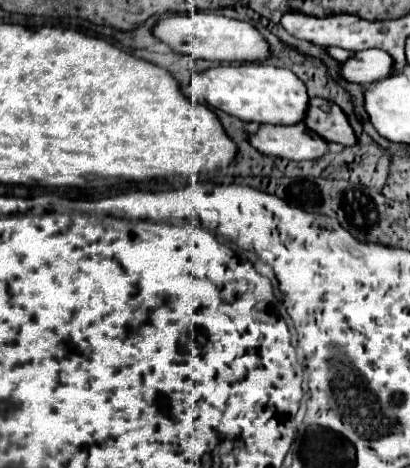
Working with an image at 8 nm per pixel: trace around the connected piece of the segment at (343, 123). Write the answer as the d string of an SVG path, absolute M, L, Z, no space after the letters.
M324 98L310 100L310 108L304 122L312 132L316 132L328 142L340 142L346 146L354 146L358 142L342 108Z

